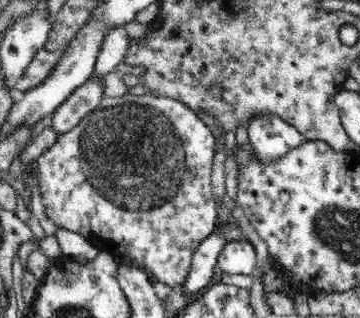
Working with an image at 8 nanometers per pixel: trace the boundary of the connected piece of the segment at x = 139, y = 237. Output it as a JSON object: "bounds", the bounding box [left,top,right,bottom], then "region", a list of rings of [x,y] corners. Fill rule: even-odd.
{"bounds":[35,95,217,289],"region":[[[124,95],[121,97],[105,97],[101,104],[84,116],[75,128],[59,136],[51,148],[45,149],[35,162],[36,180],[42,194],[45,214],[53,220],[57,228],[65,228],[81,234],[100,251],[112,254],[116,260],[129,256],[136,264],[147,268],[159,282],[178,289],[187,276],[192,256],[202,240],[209,238],[217,221],[217,203],[211,189],[211,168],[214,159],[215,137],[209,126],[199,119],[185,101],[177,97],[148,95]]]}

